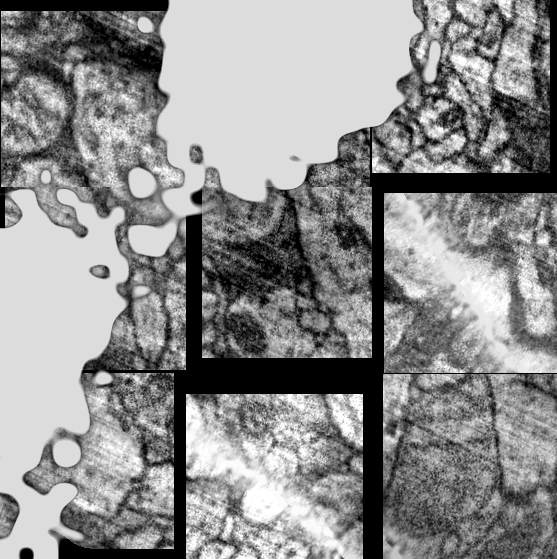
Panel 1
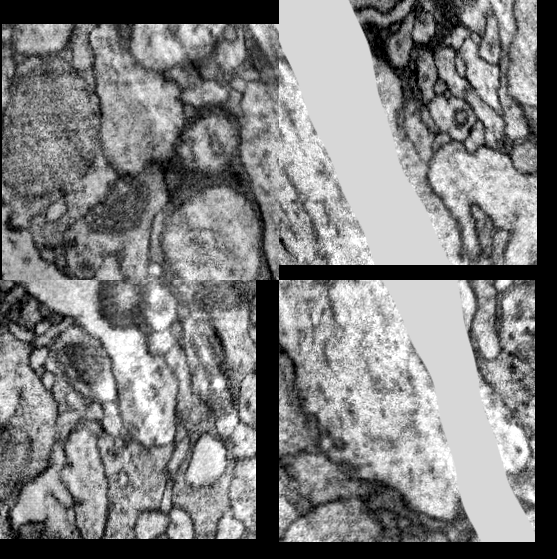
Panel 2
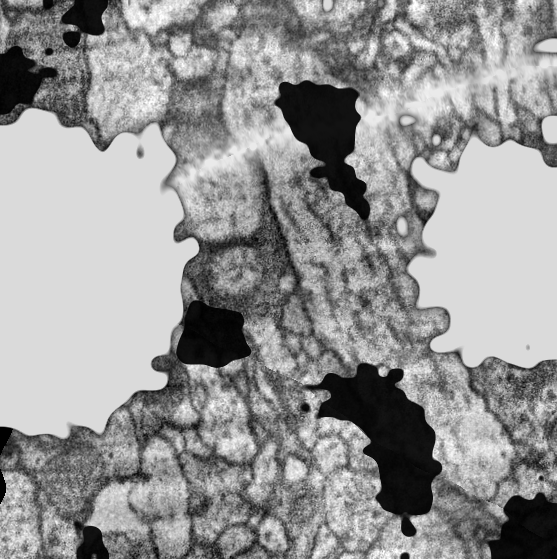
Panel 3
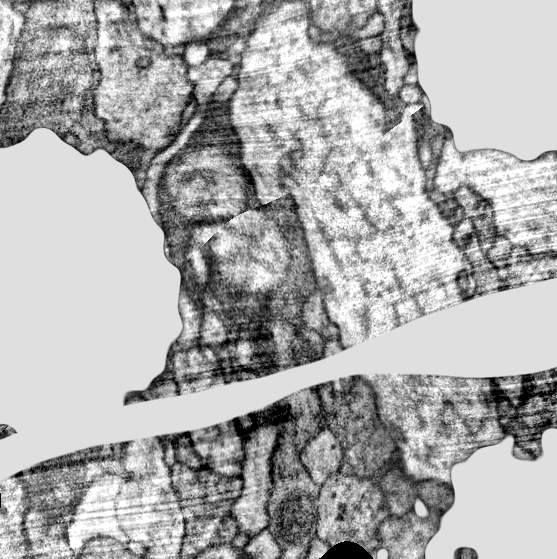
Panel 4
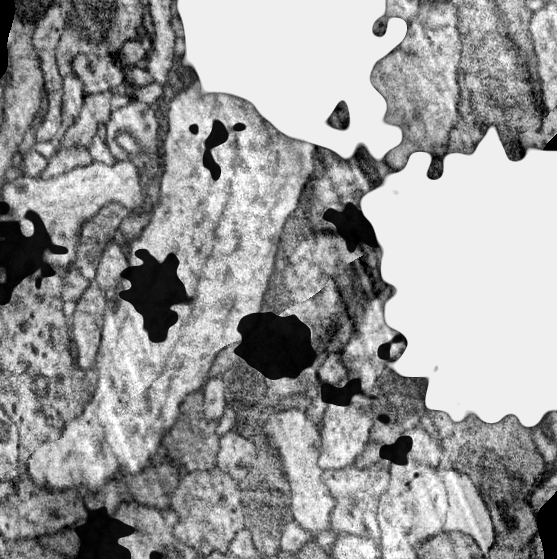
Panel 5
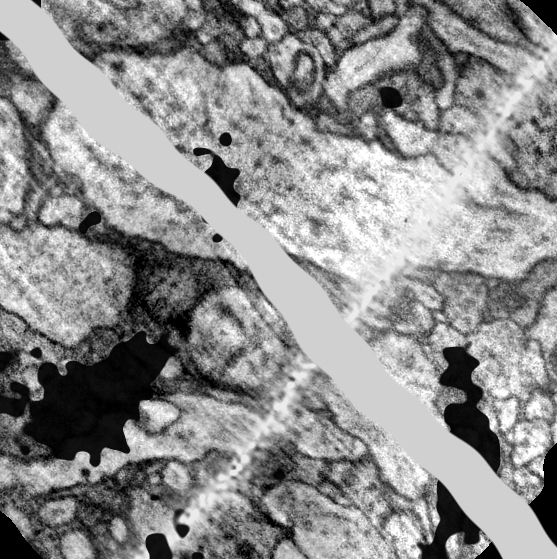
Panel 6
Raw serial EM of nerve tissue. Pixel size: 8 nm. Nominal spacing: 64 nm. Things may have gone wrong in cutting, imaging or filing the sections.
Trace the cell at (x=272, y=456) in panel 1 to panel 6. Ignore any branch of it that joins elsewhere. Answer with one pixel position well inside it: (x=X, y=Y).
(x=451, y=342)

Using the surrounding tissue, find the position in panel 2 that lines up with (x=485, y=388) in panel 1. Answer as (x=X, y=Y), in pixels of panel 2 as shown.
(x=88, y=56)

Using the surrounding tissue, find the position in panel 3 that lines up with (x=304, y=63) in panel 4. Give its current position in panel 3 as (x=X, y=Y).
(x=290, y=57)

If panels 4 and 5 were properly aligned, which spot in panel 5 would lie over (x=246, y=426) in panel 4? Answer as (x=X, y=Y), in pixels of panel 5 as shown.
(x=312, y=427)

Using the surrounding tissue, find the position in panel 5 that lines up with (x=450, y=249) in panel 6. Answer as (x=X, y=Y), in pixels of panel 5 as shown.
(x=158, y=398)

